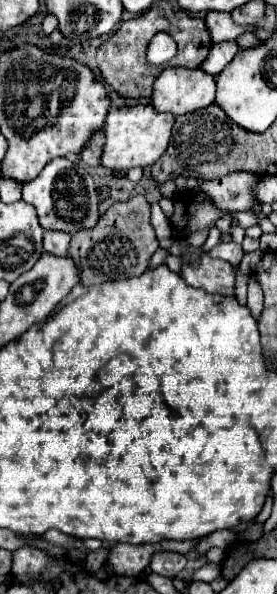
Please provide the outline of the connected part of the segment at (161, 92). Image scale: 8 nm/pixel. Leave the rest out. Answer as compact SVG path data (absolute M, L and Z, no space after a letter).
M165 68L155 80L151 104L155 112L183 116L213 104L215 78L201 68Z

